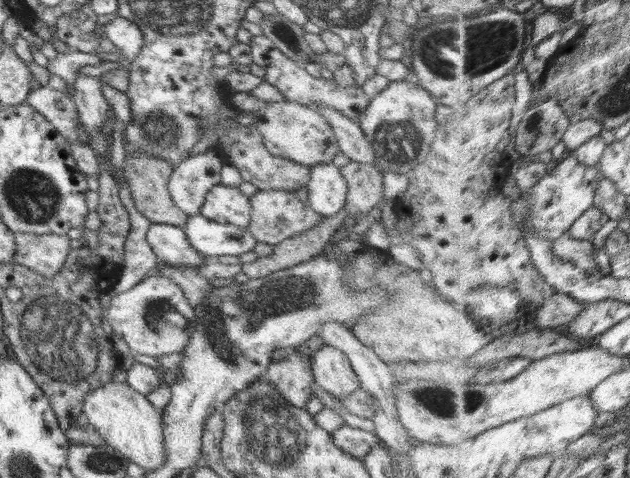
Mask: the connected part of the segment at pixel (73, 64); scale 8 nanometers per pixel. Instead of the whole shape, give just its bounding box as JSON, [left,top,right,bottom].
[47,50,101,96]

